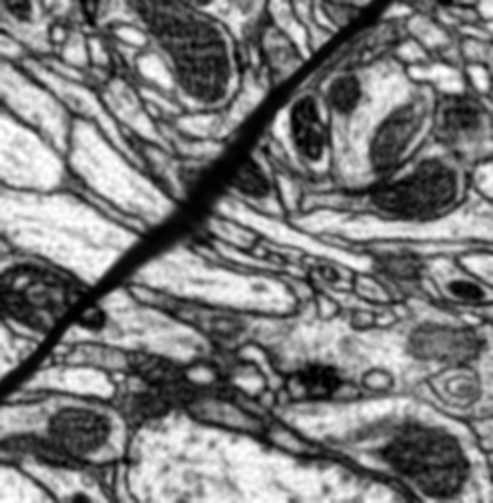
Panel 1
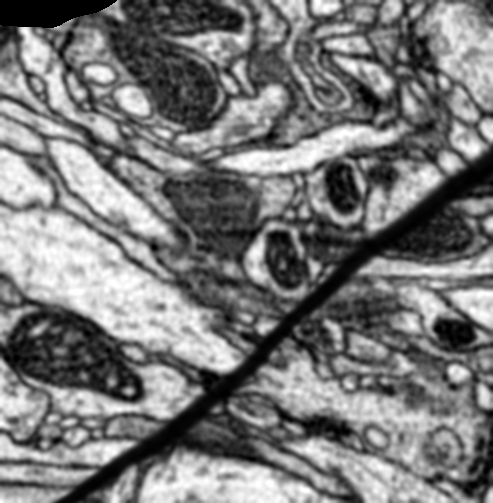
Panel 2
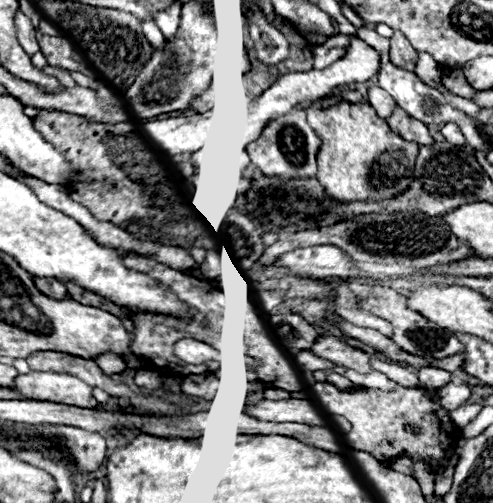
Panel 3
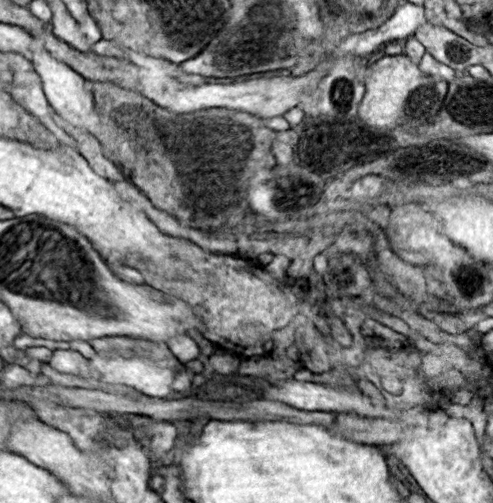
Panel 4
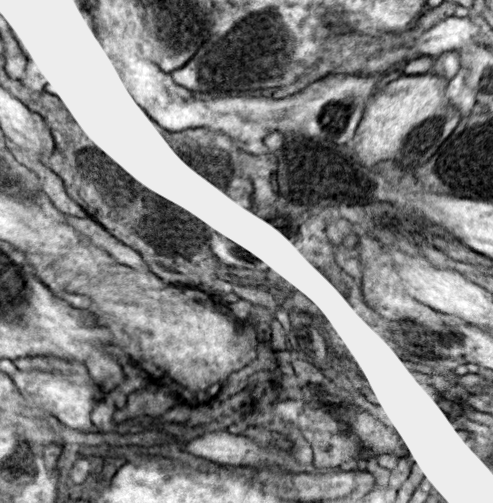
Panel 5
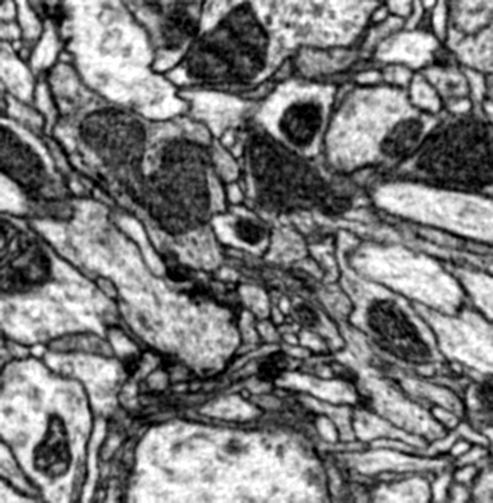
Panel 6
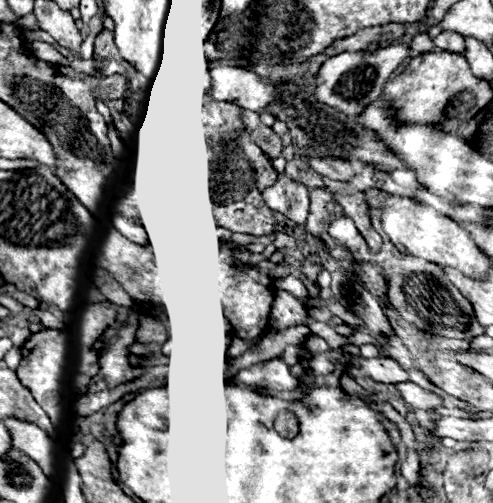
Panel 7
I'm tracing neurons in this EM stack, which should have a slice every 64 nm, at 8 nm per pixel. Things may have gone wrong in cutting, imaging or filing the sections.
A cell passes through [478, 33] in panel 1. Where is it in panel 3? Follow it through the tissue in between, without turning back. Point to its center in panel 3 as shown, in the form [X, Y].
[490, 98]

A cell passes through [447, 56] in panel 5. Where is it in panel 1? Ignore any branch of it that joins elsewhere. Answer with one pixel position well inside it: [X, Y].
[409, 50]

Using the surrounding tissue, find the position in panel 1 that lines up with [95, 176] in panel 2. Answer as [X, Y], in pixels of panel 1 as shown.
[101, 155]

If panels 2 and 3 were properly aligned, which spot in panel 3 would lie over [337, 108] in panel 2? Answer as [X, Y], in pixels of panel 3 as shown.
[277, 61]

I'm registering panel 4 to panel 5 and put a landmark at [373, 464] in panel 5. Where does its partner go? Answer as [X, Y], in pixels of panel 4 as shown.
[445, 402]

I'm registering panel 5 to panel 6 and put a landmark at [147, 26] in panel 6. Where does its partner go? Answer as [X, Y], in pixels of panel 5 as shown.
[157, 22]

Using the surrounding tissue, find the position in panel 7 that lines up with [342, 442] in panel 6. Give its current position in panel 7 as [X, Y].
[402, 415]

